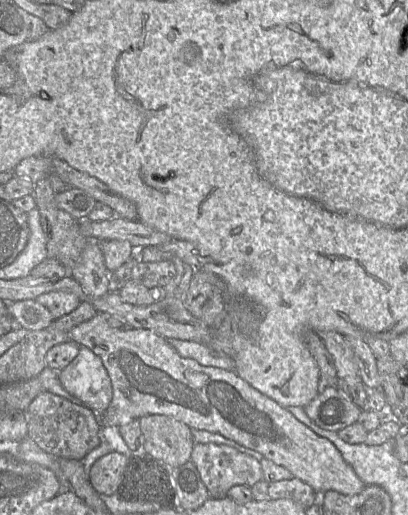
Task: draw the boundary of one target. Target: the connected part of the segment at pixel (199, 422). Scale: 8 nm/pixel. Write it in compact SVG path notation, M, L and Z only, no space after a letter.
M97 312L92 319L69 332L69 341L87 347L101 358L111 379L113 395L108 408L99 417L102 427L119 428L146 415L166 415L185 423L192 430L216 432L259 451L265 458L287 468L293 477L309 484L318 494L333 490L344 495L356 495L364 490L365 483L330 440L317 435L285 407L241 379L235 371L203 366L194 359L182 357L167 339L151 330L112 328L107 322L109 316Z

